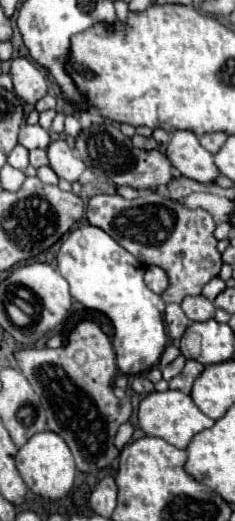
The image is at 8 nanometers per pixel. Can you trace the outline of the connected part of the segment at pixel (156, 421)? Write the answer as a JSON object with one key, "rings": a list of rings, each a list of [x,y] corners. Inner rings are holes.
{"rings":[[[152,391],[148,393],[142,401],[140,401],[140,407],[138,407],[138,423],[142,427],[142,431],[150,437],[160,437],[164,439],[166,443],[178,447],[178,449],[186,449],[188,443],[204,429],[210,429],[214,425],[214,421],[210,417],[206,417],[198,407],[196,403],[192,401],[190,395],[182,393],[182,391],[164,391],[164,393],[158,393],[158,391]]]}

